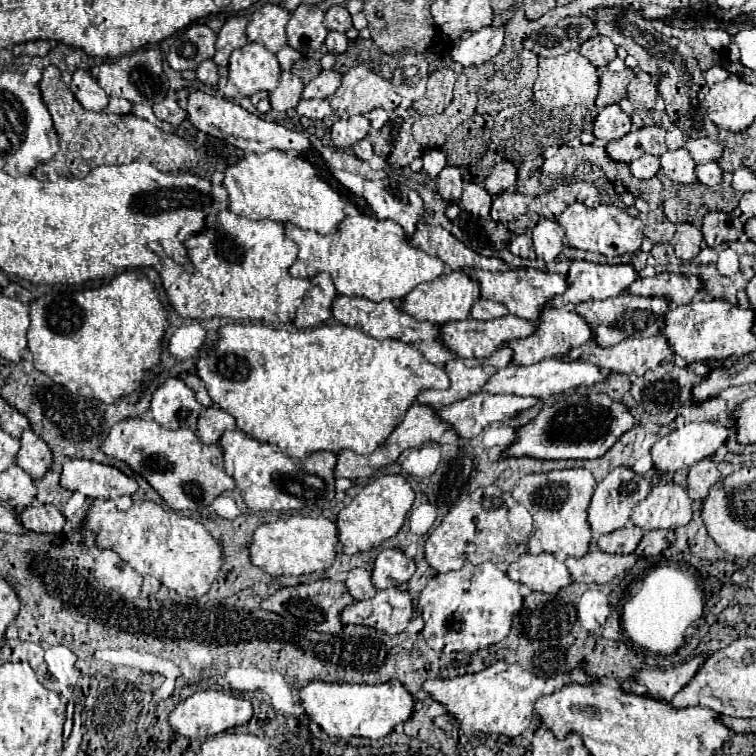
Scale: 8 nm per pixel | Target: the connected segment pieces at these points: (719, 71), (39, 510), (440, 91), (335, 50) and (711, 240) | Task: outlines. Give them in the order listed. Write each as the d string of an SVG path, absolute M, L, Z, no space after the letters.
M714 66L714 68L710 68L708 72L704 72L704 80L706 80L706 84L708 86L712 86L712 84L716 84L716 82L722 82L722 80L726 80L730 74L722 68L722 66Z
M34 504L24 508L24 512L20 514L20 522L28 532L52 534L56 536L56 542L62 542L62 528L66 520L62 512L52 504Z
M442 68L430 74L426 96L416 100L412 108L416 108L420 114L440 114L452 100L452 88L456 82L456 72L450 68Z
M328 32L326 36L326 48L330 54L342 54L346 52L346 46L348 46L348 38L342 34L342 32Z
M716 210L716 212L708 212L704 216L704 224L700 230L702 230L708 246L718 246L722 242L736 240L744 232L744 226L742 226L742 222L738 222L738 226L736 226L732 214L724 214L724 212Z

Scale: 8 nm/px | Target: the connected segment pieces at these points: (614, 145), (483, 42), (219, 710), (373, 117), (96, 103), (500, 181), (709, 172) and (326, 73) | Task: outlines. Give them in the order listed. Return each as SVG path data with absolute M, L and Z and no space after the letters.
M662 126L632 128L626 136L606 144L606 150L616 162L634 162L644 154L660 156L666 152L666 130Z
M504 24L502 26L486 26L474 32L466 40L458 40L452 46L452 60L462 66L478 66L492 56L496 56L504 46Z
M202 690L188 696L184 702L180 702L172 714L170 714L170 726L174 732L186 736L186 738L198 738L204 740L208 736L214 736L218 732L224 732L234 726L246 726L252 718L252 704L236 694L228 694L222 690Z
M376 108L368 114L368 120L372 124L372 128L382 128L386 122L388 122L388 112L382 110L382 108Z
M76 70L72 74L70 90L86 110L102 112L108 104L108 94L98 86L98 82L86 70Z
M500 162L492 168L492 172L488 174L488 178L484 180L484 188L496 196L502 192L514 192L516 190L516 168L512 162Z
M710 162L710 164L698 164L696 166L696 174L698 174L698 180L706 186L718 186L722 182L722 168L716 164L716 162Z
M322 70L316 78L312 78L304 92L302 98L330 98L336 90L338 84L342 82L342 74L336 70Z

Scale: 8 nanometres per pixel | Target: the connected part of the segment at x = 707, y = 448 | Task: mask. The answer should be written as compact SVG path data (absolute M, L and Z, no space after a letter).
M690 422L686 426L676 428L662 440L658 440L650 452L652 452L654 466L658 470L676 472L676 470L688 470L690 466L694 466L696 462L700 462L704 458L712 458L726 440L728 440L728 428L718 426L716 422Z

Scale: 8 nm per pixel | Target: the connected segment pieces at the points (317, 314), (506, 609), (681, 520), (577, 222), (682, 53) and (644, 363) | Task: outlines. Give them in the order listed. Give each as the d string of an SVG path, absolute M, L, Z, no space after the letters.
M322 272L310 280L310 290L296 312L294 326L296 328L316 328L332 318L332 302L336 298L336 288L330 274Z
M466 562L456 572L436 574L418 600L418 610L424 618L422 636L430 648L442 652L474 652L502 642L510 634L512 620L520 608L520 584L510 580L510 576L492 562L478 566Z
M674 482L658 484L650 490L650 494L638 502L630 514L630 520L642 528L648 530L676 530L680 526L686 526L692 518L692 500L684 488L680 488Z
M582 202L570 204L558 218L558 224L564 228L564 244L580 250L600 252L604 256L620 256L626 252L634 252L640 248L642 240L642 220L630 216L626 210L614 204L600 204L596 208L588 208Z
M602 8L602 10L596 10L596 28L598 28L598 32L602 34L602 36L608 36L616 46L626 46L626 52L630 54L630 56L634 56L636 60L638 60L638 66L644 70L644 72L648 72L648 74L652 74L652 76L660 76L658 78L658 90L660 90L660 96L662 96L662 100L664 100L664 106L666 106L666 114L670 116L670 120L672 120L672 124L676 124L680 130L688 130L688 110L692 110L692 126L696 124L694 122L694 114L696 114L696 110L694 110L694 104L692 104L692 94L690 94L690 86L692 86L692 70L690 70L690 66L688 66L688 62L694 62L694 60L690 60L692 58L692 48L688 46L688 44L684 44L684 42L680 42L680 40L676 40L676 38L670 38L670 36L664 36L658 28L656 28L656 22L648 22L648 20L642 20L642 16L638 14L638 12L632 12L632 10L622 10L622 8Z
M656 334L656 336L650 336L650 338L630 338L630 340L624 340L616 346L610 346L610 348L604 348L600 346L598 342L590 340L586 342L584 346L578 346L578 348L572 348L568 352L568 358L570 360L586 360L586 362L592 362L594 366L598 366L604 374L612 374L612 372L620 372L620 374L636 374L636 376L642 376L646 374L648 370L654 370L660 366L660 362L672 362L674 360L674 352L670 352L670 344L668 340L662 336L662 334Z

